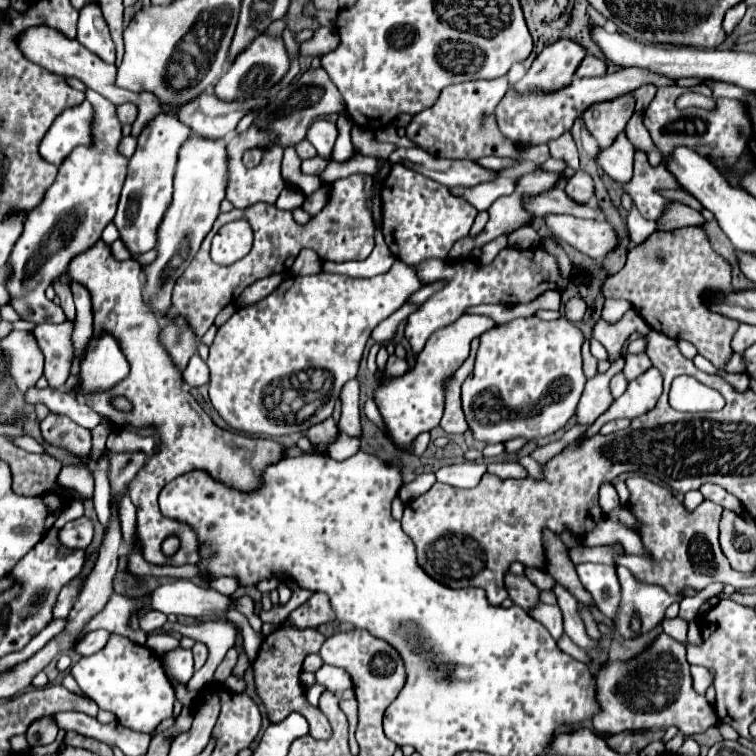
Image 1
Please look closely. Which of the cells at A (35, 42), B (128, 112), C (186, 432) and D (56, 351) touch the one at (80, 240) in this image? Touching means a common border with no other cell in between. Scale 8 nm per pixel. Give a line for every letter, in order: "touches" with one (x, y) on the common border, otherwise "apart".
A: touches (101, 95)
B: touches (116, 115)
C: touches (78, 253)
D: touches (51, 321)

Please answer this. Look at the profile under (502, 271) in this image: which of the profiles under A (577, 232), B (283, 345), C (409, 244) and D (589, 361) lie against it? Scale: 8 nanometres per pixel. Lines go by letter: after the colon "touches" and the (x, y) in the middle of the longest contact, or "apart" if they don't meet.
A: apart
B: touches (419, 276)
C: touches (429, 258)
D: apart

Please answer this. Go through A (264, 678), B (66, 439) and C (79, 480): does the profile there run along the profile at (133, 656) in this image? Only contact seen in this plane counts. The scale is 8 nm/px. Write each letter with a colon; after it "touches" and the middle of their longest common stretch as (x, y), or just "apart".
A: apart
B: apart
C: apart

